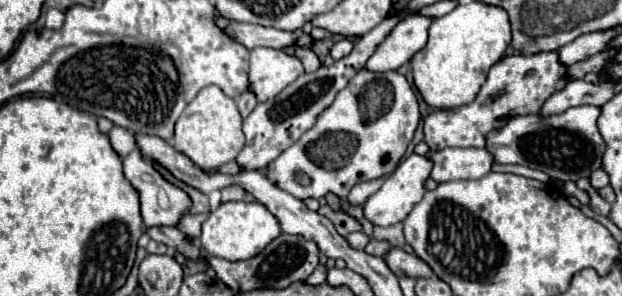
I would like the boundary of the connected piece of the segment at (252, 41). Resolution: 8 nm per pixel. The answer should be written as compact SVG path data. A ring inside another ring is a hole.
M224 17L218 19L218 25L226 33L232 33L232 37L236 37L236 41L240 41L248 49L254 49L254 47L284 49L284 47L296 45L296 33L290 33L290 31L280 31L274 27L262 27L262 25L236 23Z

